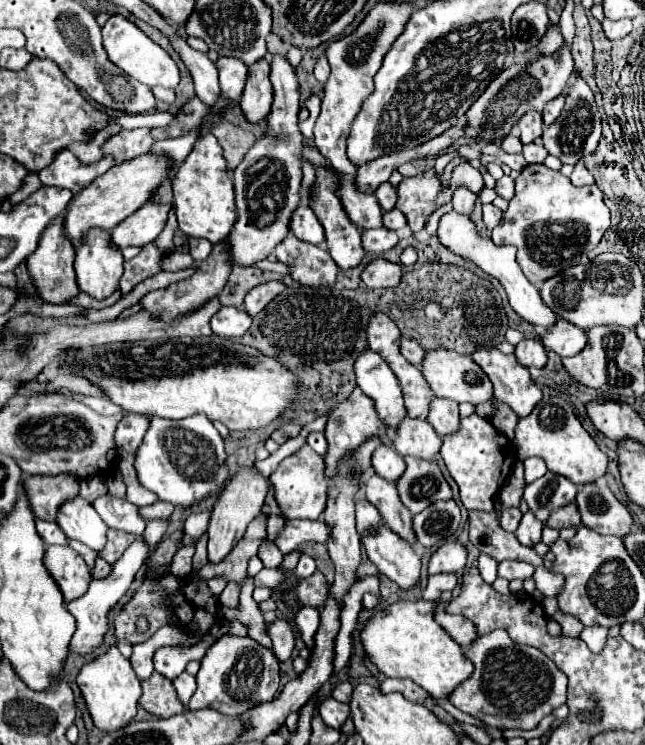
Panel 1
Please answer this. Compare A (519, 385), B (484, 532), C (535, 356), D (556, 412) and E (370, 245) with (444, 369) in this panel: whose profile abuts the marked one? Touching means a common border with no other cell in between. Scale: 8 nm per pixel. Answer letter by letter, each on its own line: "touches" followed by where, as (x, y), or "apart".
A: touches (486, 375)
B: apart
C: apart
D: apart
E: apart

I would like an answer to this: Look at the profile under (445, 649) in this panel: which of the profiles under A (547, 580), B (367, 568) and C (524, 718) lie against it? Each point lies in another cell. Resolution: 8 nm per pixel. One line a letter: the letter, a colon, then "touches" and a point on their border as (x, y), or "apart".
A: apart
B: apart
C: touches (467, 678)

